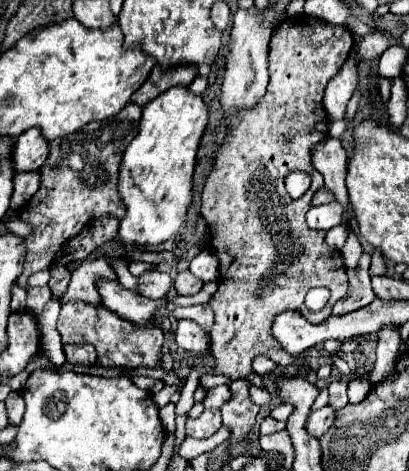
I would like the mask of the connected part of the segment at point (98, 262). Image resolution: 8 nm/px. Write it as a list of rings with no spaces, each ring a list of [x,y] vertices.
[[[102,256],[92,258],[92,260],[84,260],[72,272],[72,280],[68,284],[68,290],[62,294],[60,304],[72,302],[72,300],[82,300],[82,302],[102,306],[100,304],[100,294],[96,290],[96,278],[112,278],[114,282],[118,282],[118,276],[116,276],[114,268]]]

